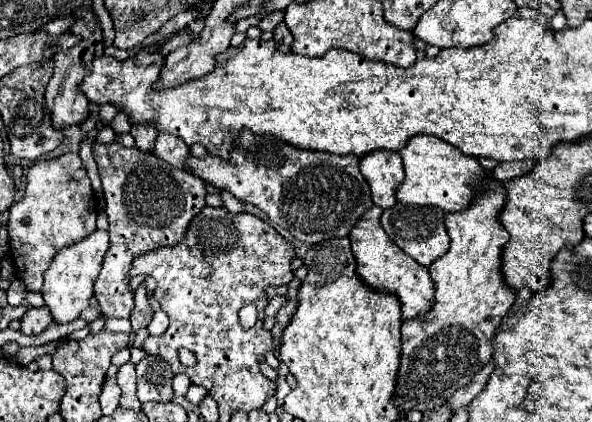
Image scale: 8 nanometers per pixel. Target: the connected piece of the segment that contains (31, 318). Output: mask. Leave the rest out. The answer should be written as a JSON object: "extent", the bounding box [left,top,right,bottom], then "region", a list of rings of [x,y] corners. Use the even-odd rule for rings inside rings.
{"extent":[21,307,53,335],"region":[[[29,307],[27,313],[21,319],[21,333],[23,335],[39,335],[51,323],[53,323],[53,317],[51,317],[51,313],[45,307],[39,307],[39,309]]]}

